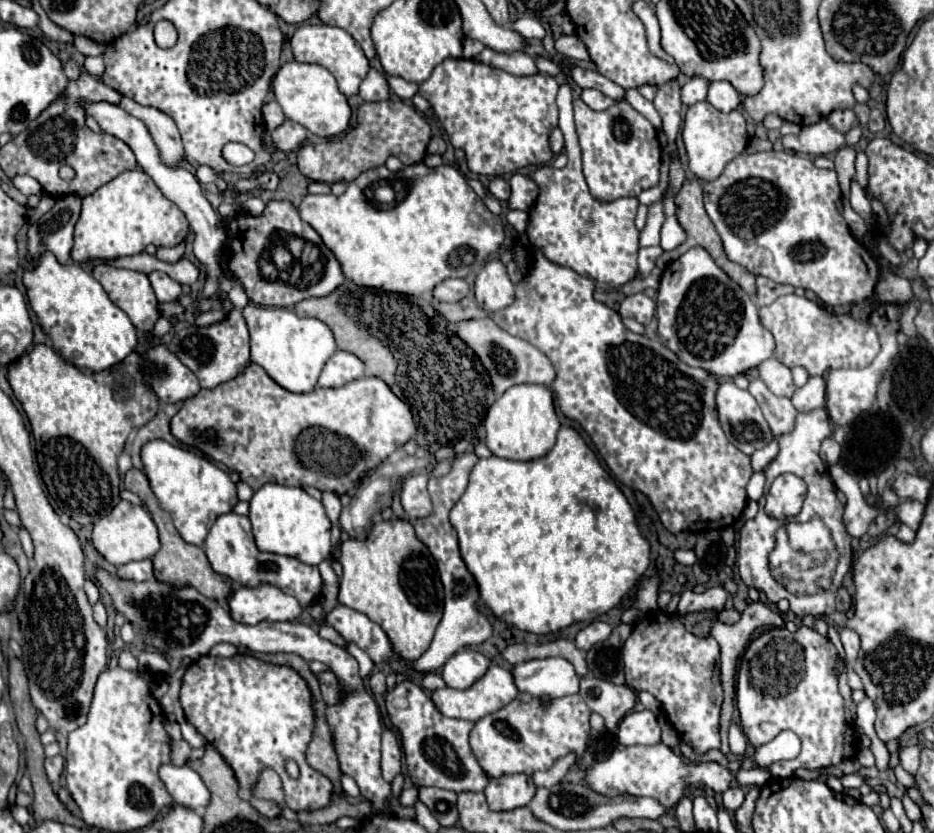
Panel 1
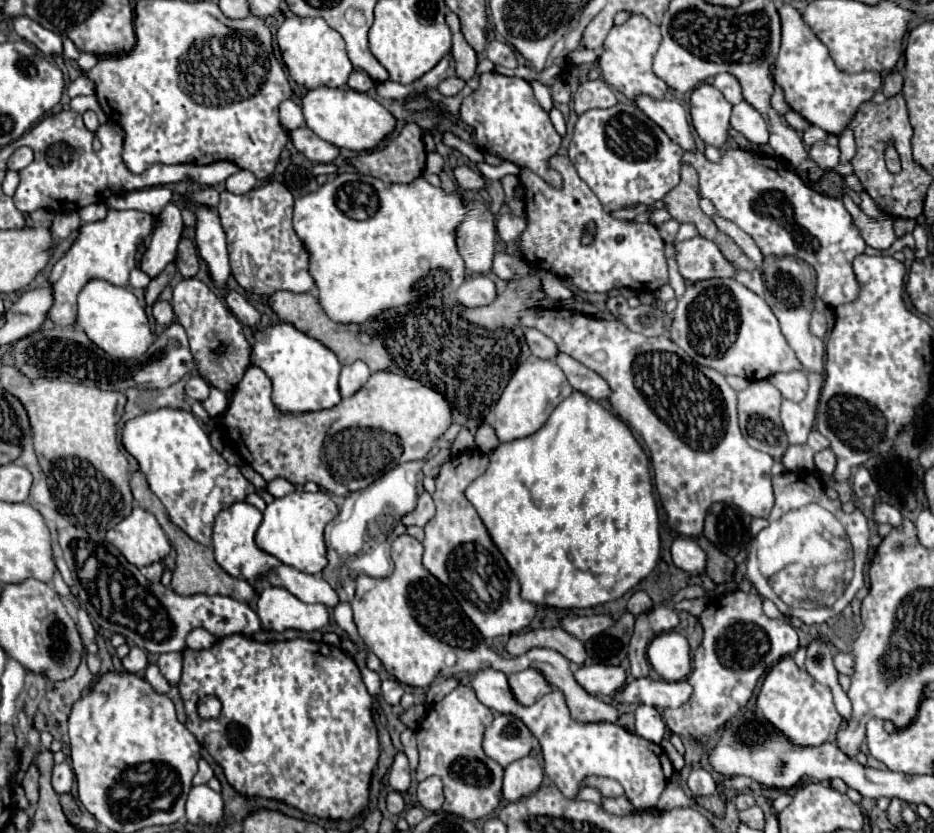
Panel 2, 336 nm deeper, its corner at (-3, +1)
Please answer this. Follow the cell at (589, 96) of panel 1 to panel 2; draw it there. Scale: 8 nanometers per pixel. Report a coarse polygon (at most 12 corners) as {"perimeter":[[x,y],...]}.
{"perimeter":[[604,80],[582,82],[574,112],[610,108],[618,102]]}

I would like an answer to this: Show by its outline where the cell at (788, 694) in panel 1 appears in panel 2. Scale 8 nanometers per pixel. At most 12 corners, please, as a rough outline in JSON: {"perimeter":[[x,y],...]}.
{"perimeter":[[792,656],[766,674],[764,718],[796,746],[836,742],[832,690]]}

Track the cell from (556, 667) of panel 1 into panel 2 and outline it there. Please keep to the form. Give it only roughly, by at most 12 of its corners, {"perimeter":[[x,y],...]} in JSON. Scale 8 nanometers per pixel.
{"perimeter":[[582,666],[576,682],[592,696],[608,696],[626,682],[620,666]]}

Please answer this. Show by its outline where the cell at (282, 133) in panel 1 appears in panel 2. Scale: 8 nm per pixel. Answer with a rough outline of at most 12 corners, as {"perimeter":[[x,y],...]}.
{"perimeter":[[310,128],[290,132],[298,152],[312,162],[328,164],[338,156],[334,144]]}

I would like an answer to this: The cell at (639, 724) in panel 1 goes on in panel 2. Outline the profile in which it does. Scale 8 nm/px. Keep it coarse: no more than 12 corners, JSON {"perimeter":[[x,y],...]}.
{"perimeter":[[638,706],[636,734],[660,744],[666,724],[656,708]]}

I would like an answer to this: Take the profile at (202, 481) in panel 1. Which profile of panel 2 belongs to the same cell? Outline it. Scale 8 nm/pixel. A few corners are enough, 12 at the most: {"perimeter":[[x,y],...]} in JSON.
{"perimeter":[[192,412],[124,426],[172,522],[204,546],[254,490]]}

